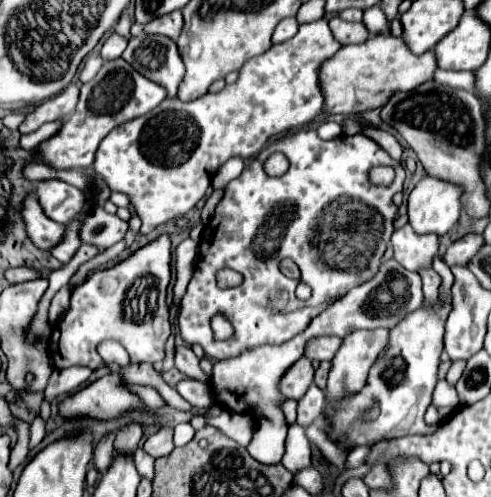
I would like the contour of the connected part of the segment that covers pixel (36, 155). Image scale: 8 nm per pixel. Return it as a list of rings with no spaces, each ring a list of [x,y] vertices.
[[[124,59],[106,61],[102,69],[98,71],[98,75],[80,87],[80,101],[78,101],[76,111],[70,115],[70,119],[62,123],[60,131],[54,137],[42,141],[32,151],[32,159],[44,165],[50,165],[54,169],[92,167],[100,141],[114,127],[126,121],[132,121],[140,115],[146,115],[148,111],[158,107],[164,99],[166,99],[166,89],[146,79],[138,71],[134,71],[134,67],[130,67],[130,63],[126,63]]]

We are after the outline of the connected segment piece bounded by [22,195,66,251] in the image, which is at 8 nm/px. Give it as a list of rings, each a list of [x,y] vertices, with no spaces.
[[[34,195],[26,197],[22,217],[26,221],[28,237],[42,251],[48,251],[54,243],[58,243],[58,239],[62,239],[62,235],[66,235],[66,227],[60,225],[60,223],[54,223],[52,219],[48,219],[42,213],[42,207],[40,207],[40,203]]]

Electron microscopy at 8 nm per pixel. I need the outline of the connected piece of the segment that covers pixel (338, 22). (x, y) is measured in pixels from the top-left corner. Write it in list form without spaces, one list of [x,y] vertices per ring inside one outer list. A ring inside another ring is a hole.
[[[340,17],[330,19],[330,29],[334,33],[334,37],[342,43],[342,45],[350,45],[350,43],[364,43],[370,33],[364,27],[364,23],[346,23]]]

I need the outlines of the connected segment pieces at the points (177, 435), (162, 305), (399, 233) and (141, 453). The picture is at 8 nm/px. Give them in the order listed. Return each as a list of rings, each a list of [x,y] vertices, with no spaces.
[[[180,423],[180,425],[176,425],[174,427],[174,435],[173,442],[176,447],[184,446],[186,443],[190,443],[192,441],[192,437],[194,437],[194,427],[190,425],[190,423]]]
[[[162,235],[156,241],[148,243],[146,247],[138,249],[132,257],[126,261],[114,265],[112,269],[94,271],[80,287],[72,291],[70,297],[70,309],[62,317],[62,321],[56,325],[60,331],[58,339],[58,353],[60,359],[56,363],[58,369],[66,369],[72,365],[84,365],[90,369],[104,367],[104,361],[98,357],[98,343],[104,339],[116,339],[124,345],[124,349],[130,355],[132,363],[156,363],[164,359],[164,343],[170,337],[170,311],[166,305],[166,289],[170,283],[170,237]]]
[[[410,223],[396,229],[392,235],[394,259],[410,269],[418,271],[420,267],[430,267],[438,251],[438,235],[416,235]]]
[[[138,448],[134,455],[134,463],[138,473],[153,481],[155,459],[148,455],[142,448]]]

